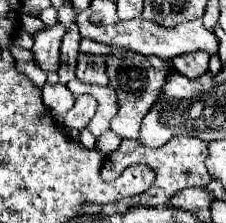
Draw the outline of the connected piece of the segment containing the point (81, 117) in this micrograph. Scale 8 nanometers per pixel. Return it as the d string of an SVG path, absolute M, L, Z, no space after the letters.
M92 95L76 97L74 107L64 115L64 127L70 131L72 129L82 131L90 123L90 119L94 117L96 109L98 109L98 101Z

